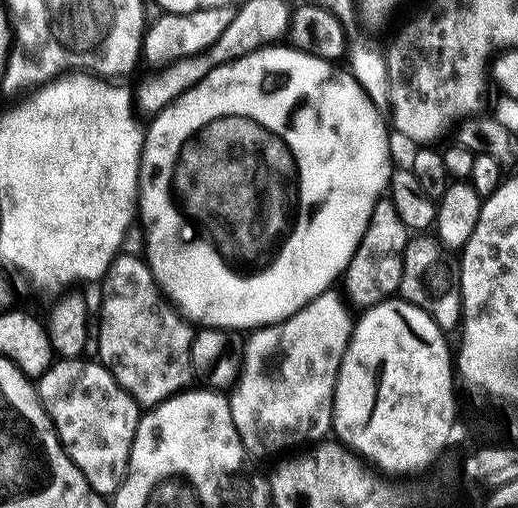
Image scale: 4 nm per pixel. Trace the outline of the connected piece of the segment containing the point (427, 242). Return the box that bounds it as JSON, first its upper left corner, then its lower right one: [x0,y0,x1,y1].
[398,235,463,331]

